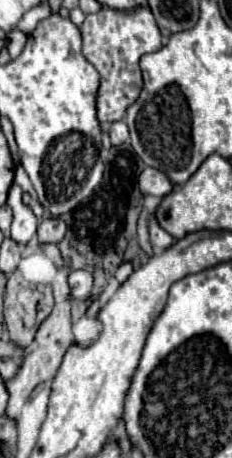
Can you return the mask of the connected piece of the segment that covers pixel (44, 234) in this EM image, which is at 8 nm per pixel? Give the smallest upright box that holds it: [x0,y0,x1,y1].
[37,217,67,243]

